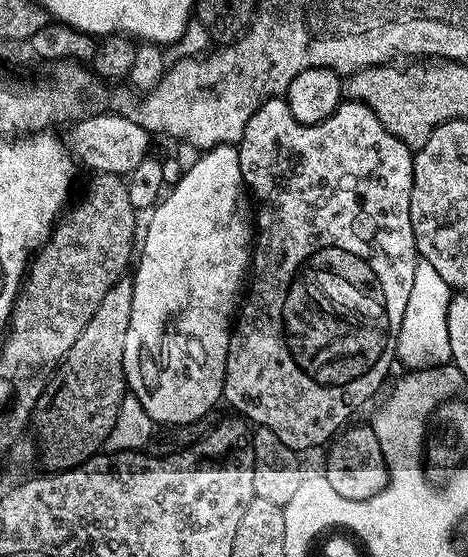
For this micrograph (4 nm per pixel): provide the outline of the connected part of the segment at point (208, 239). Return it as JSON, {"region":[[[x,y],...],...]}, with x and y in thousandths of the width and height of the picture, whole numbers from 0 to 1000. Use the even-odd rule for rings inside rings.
{"region":[[[464,259],[457,266],[438,268],[425,280],[432,282],[408,302],[404,296],[391,307],[380,329],[370,332],[344,354],[335,372],[318,382],[323,388],[321,404],[312,409],[312,433],[306,438],[301,433],[299,458],[293,461],[291,479],[284,483],[284,488],[288,488],[282,488],[286,506],[282,573],[274,576],[274,607],[265,607],[269,695],[299,722],[299,729],[308,729],[308,736],[316,736],[316,743],[329,752],[331,763],[338,765],[346,765],[346,761],[415,761],[429,747],[440,747],[455,736],[457,724],[468,724],[474,718],[474,695],[479,693],[479,671],[483,670],[496,576],[504,567],[504,548],[511,544],[521,504],[538,481],[538,366],[530,357],[530,339],[517,327],[509,268],[496,259]]]}

